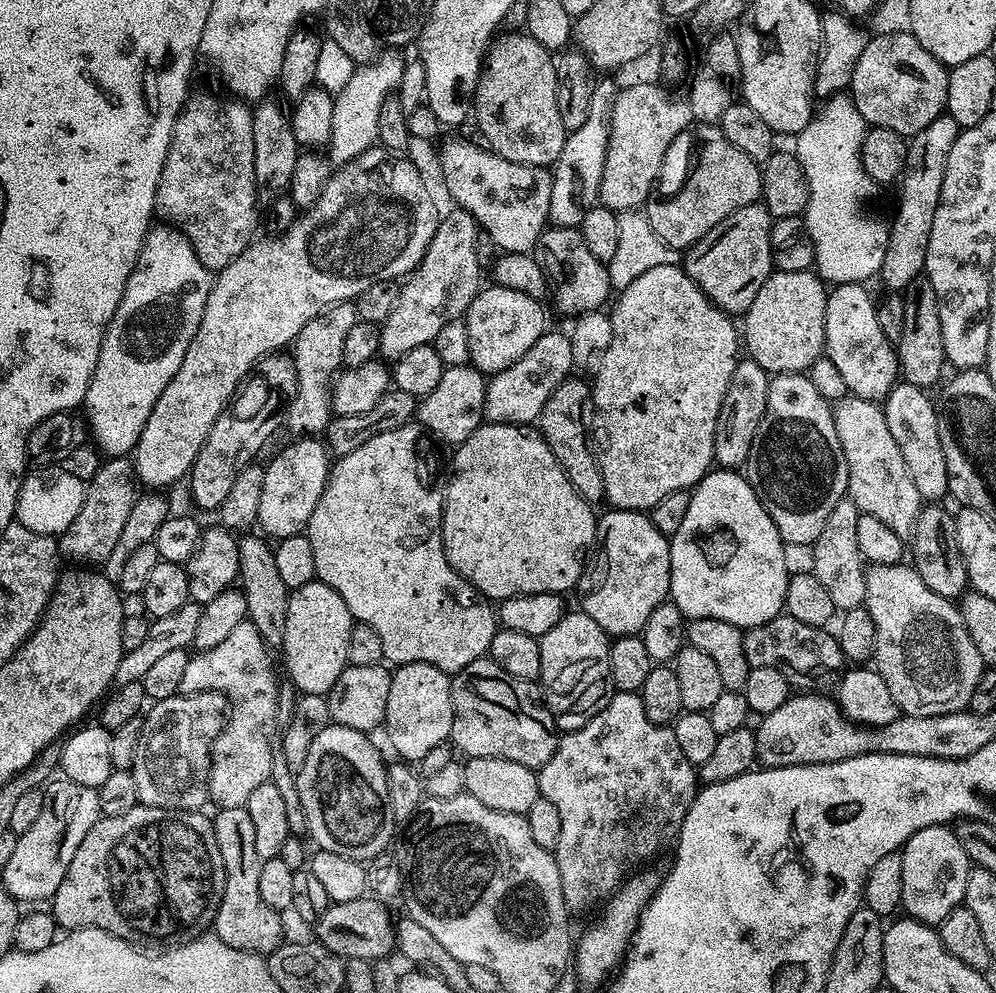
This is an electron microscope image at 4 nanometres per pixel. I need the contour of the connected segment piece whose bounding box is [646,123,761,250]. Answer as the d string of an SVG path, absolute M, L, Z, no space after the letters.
M715 123L706 125L700 132L700 165L689 174L688 181L669 200L647 205L646 215L650 226L654 226L654 234L658 234L658 238L662 238L662 242L671 248L691 248L694 242L714 230L718 222L742 210L742 206L750 206L761 199L760 169L761 165L757 161L742 154L738 146L724 137L719 126Z

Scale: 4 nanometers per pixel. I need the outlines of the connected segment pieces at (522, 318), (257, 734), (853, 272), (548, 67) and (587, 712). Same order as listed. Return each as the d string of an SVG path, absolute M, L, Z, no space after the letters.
M484 286L470 302L462 319L466 338L470 338L468 359L472 367L485 374L495 374L514 366L546 330L544 307L541 301L530 298L518 290L499 286Z
M247 619L234 626L232 633L222 638L222 642L197 651L191 657L189 665L186 666L186 674L182 677L181 693L222 692L230 707L223 729L212 743L212 769L208 783L211 803L213 805L216 803L220 808L245 807L250 794L262 783L268 782L272 776L274 757L271 754L271 744L278 732L278 724L276 728L278 687L276 688L276 672L272 669L272 656L268 651L270 651L269 645L265 643L262 634Z
M851 95L830 96L821 104L824 105L821 108L819 105L810 123L806 124L795 137L794 151L806 174L806 182L810 190L808 209L804 211L802 219L808 225L808 233L814 242L816 255L814 268L820 279L832 286L864 284L871 276L875 277L879 273L888 241L888 224L868 213L868 199L872 196L874 185L860 161L866 125L862 114L858 114L858 106L852 101Z
M524 30L497 35L484 57L474 121L484 135L483 143L510 162L551 166L562 154L566 130L558 115L553 59L553 53Z
M568 610L558 626L539 637L539 642L540 653L544 655L544 669L538 681L542 703L550 710L561 733L578 730L608 705L614 691L610 674L610 637L594 618L579 610Z

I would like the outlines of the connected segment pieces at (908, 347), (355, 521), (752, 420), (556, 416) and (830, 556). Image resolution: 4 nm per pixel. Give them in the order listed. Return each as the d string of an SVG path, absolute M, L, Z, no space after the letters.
M920 275L902 292L902 338L895 341L896 362L903 383L931 389L931 384L946 369L942 346L942 322L938 322L938 298L934 298L934 286L928 277Z
M409 422L394 430L386 430L386 434L374 434L374 438L370 438L370 442L362 442L358 450L350 450L350 454L339 457L331 465L328 481L322 490L322 498L318 498L318 506L314 506L314 514L310 514L306 535L310 538L311 548L314 549L316 579L339 594L342 602L346 602L353 618L359 623L370 626L378 634L378 638L382 638L382 654L389 665L426 662L430 666L438 666L438 670L455 674L487 653L490 642L498 630L498 616L493 605L480 595L480 591L471 582L462 579L454 570L454 566L450 566L444 553L442 518L444 517L446 460L445 457L444 460L440 457L439 447L441 448L441 445L436 437L427 428L423 428L419 422Z
M750 358L737 359L736 369L730 378L730 386L726 386L726 398L722 398L722 410L718 414L718 426L714 430L714 460L724 470L743 469L744 460L750 454L750 446L754 442L754 434L758 430L758 422L762 422L762 414L766 414L766 394L770 373L758 362Z
M569 378L563 380L558 387L546 398L546 406L542 406L542 414L538 421L540 436L550 446L554 458L563 466L564 473L570 478L574 490L582 494L587 504L599 505L604 500L604 487L602 486L602 470L596 461L596 453L590 443L590 432L586 427L586 412L584 404L590 400L589 381Z
M843 499L830 510L830 518L826 518L826 526L822 526L822 534L818 534L815 544L811 545L812 564L810 571L822 582L822 587L830 593L830 602L841 613L851 608L859 608L864 603L866 580L864 570L866 561L858 550L858 518L861 512L854 502Z

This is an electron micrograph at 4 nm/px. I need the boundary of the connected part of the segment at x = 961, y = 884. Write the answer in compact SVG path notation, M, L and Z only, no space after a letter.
M943 824L926 826L918 830L899 851L902 858L903 911L911 919L924 924L939 926L953 910L964 904L966 882L970 861L962 842L958 842L955 831Z

